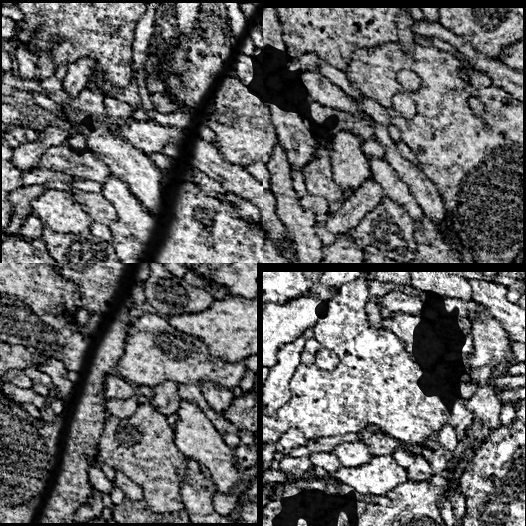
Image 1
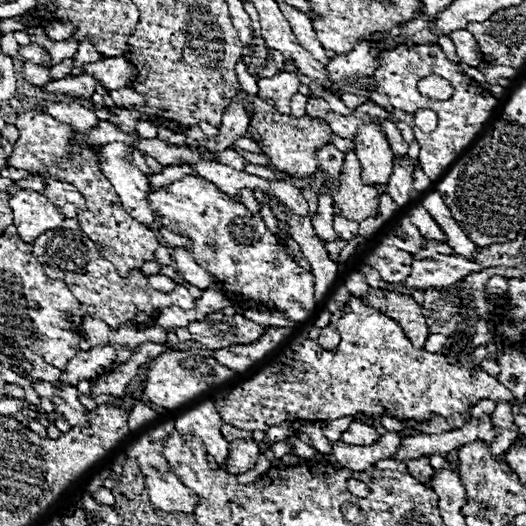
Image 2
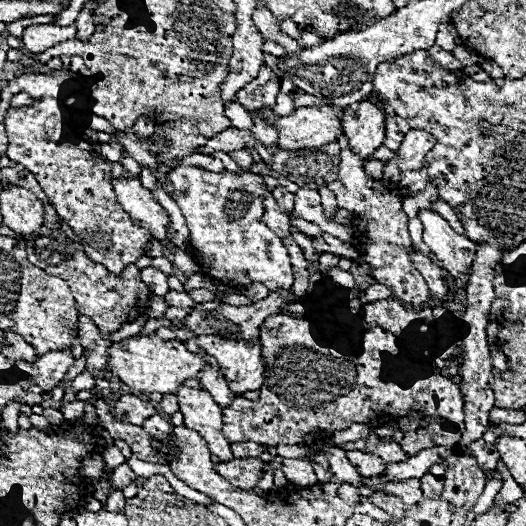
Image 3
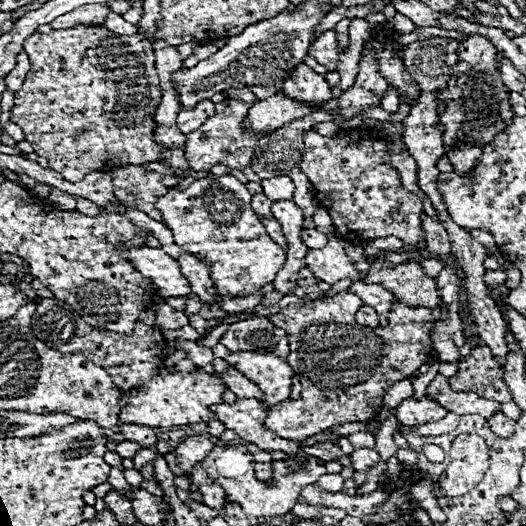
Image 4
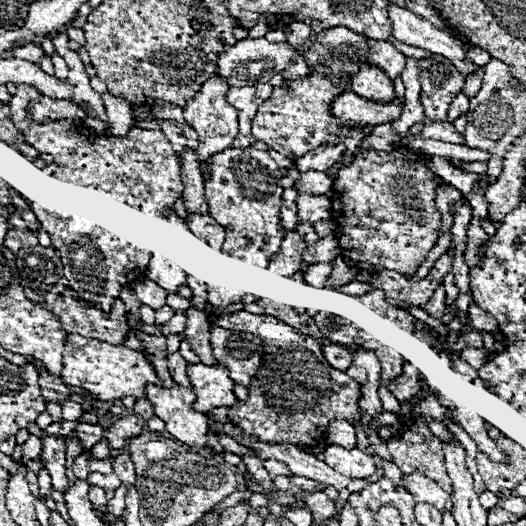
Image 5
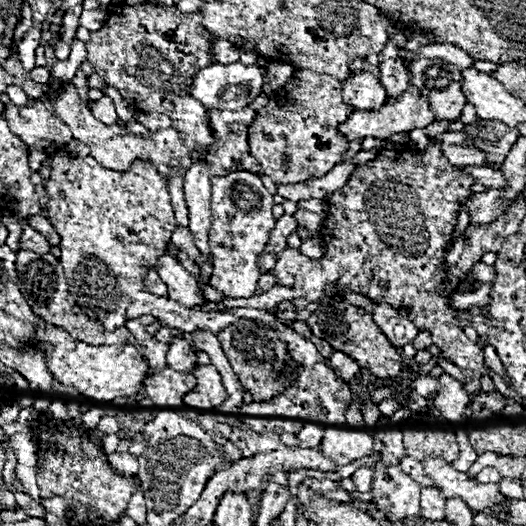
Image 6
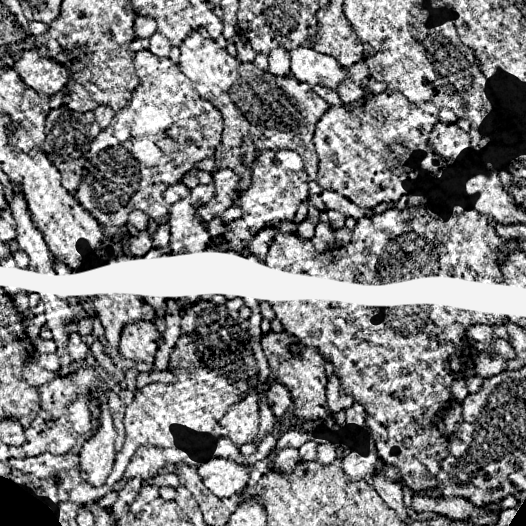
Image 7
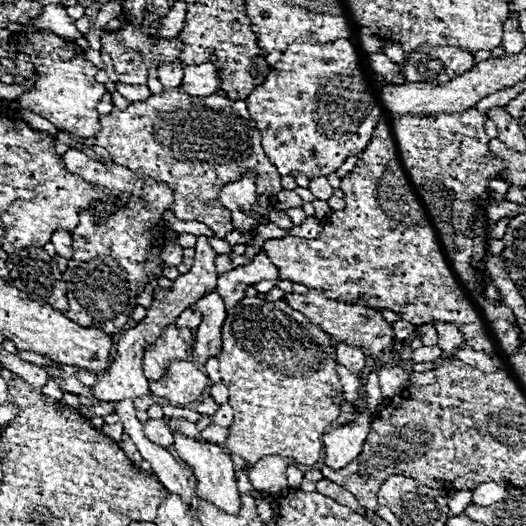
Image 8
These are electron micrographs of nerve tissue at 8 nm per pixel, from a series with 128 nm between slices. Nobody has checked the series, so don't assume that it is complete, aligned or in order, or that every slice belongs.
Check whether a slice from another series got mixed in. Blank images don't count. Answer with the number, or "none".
none

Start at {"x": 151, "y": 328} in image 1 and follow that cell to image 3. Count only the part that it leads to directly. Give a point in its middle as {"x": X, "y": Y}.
{"x": 146, "y": 363}

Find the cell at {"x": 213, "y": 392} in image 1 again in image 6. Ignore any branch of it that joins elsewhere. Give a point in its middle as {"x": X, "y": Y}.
{"x": 181, "y": 356}

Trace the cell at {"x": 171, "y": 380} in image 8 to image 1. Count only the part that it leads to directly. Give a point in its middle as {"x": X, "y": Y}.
{"x": 236, "y": 328}

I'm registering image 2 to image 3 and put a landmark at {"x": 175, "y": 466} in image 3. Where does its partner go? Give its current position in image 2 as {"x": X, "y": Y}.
{"x": 162, "y": 452}

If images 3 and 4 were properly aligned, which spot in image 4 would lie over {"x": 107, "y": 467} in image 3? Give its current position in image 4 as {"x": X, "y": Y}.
{"x": 186, "y": 508}

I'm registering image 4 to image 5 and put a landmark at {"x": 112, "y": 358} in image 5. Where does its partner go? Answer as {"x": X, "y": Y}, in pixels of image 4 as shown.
{"x": 156, "y": 390}

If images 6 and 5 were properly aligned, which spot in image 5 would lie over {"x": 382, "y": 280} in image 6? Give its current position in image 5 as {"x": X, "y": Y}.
{"x": 389, "y": 261}

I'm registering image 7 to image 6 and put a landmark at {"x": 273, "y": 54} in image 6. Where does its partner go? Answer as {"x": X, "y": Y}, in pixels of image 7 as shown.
{"x": 388, "y": 77}

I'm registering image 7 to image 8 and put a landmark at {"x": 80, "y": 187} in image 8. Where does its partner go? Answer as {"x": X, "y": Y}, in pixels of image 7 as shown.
{"x": 145, "y": 88}

